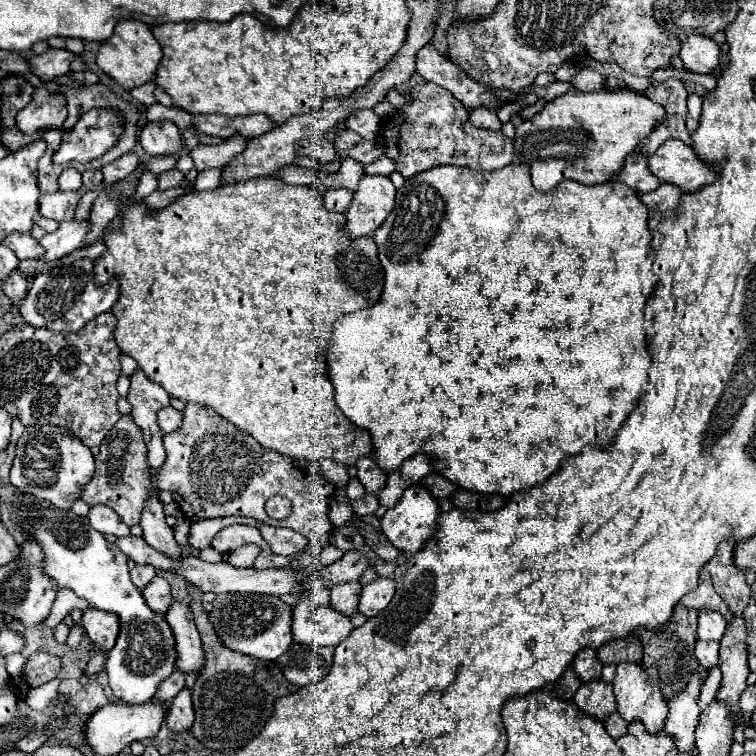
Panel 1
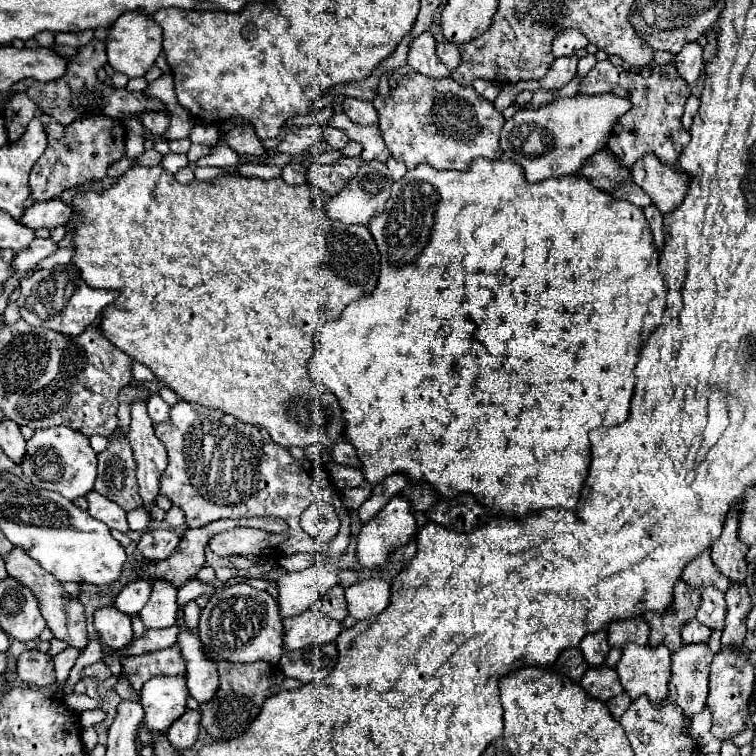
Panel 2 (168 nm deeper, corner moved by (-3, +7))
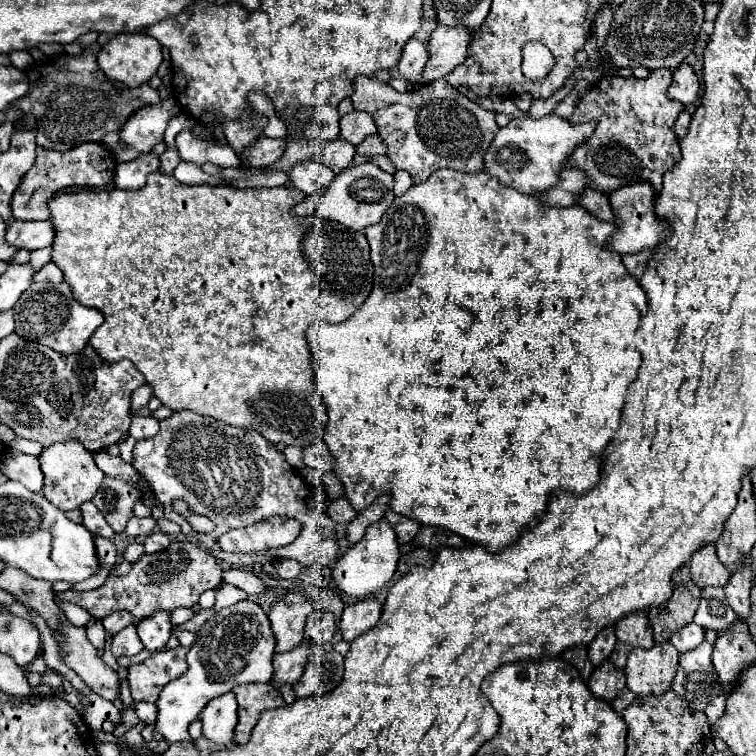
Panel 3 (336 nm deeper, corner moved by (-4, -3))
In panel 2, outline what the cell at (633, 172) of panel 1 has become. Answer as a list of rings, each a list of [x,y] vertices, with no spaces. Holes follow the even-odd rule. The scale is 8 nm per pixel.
[[[597,151],[593,153],[583,167],[577,171],[579,177],[585,177],[591,181],[593,187],[601,189],[601,191],[609,191],[615,185],[619,185],[619,181],[631,181],[631,177],[627,177],[629,169],[623,169],[615,157],[611,157],[611,153],[605,151]]]

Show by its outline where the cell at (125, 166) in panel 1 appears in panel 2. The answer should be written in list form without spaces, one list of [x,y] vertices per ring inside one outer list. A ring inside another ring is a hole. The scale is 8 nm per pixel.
[[[151,149],[151,151],[145,151],[141,157],[137,157],[137,163],[141,163],[141,165],[159,165],[161,163],[161,159],[163,159],[163,155],[161,153],[157,153],[155,149]]]

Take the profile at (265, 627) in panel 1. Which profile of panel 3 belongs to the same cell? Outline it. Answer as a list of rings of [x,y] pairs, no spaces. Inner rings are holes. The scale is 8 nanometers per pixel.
[[[246,599],[218,611],[196,633],[196,641],[188,653],[188,671],[160,691],[156,701],[158,719],[154,731],[170,743],[184,739],[190,741],[192,737],[188,735],[188,723],[198,719],[210,699],[228,693],[234,685],[268,683],[272,679],[274,647],[276,637],[270,629],[270,619],[258,603]]]

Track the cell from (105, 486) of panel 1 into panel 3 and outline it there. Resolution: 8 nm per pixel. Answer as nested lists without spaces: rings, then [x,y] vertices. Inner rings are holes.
[[[106,475],[100,483],[100,489],[92,503],[100,507],[106,521],[116,533],[122,533],[128,519],[134,515],[134,505],[142,499],[142,491],[122,477],[110,477]]]

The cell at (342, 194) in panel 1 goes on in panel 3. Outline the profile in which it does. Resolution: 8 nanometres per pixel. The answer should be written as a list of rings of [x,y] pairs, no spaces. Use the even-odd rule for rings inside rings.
[[[302,161],[302,163],[294,165],[288,175],[296,189],[310,193],[310,195],[326,189],[328,183],[332,183],[332,179],[334,179],[334,171],[316,161]]]

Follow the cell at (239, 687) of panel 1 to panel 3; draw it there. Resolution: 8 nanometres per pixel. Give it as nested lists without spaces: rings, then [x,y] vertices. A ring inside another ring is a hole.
[[[250,683],[232,689],[238,701],[238,725],[234,731],[234,743],[244,745],[250,739],[250,731],[258,723],[258,717],[266,709],[284,705],[282,695],[270,683]]]

